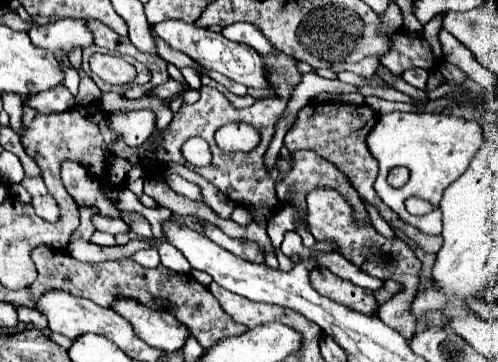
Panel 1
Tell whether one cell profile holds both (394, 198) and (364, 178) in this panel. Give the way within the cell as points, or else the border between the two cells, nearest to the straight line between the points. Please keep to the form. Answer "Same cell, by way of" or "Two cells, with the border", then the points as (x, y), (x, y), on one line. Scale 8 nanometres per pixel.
Two cells, with the border (379, 165), (379, 174), (374, 184), (375, 191), (378, 198), (381, 198), (381, 201), (400, 217)

